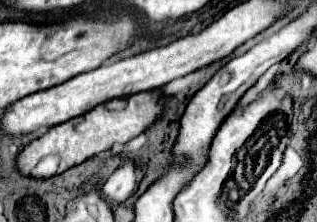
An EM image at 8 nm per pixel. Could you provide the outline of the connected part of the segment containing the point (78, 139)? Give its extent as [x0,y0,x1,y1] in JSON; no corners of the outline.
[17,90,165,178]

